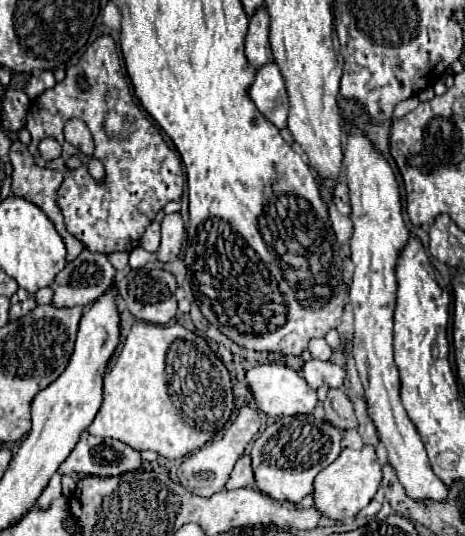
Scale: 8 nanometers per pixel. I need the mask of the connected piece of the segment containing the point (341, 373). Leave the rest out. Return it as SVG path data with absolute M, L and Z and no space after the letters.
M307 361L303 367L303 377L309 383L311 389L319 389L321 385L325 387L343 387L345 381L345 369L331 363L331 361Z

